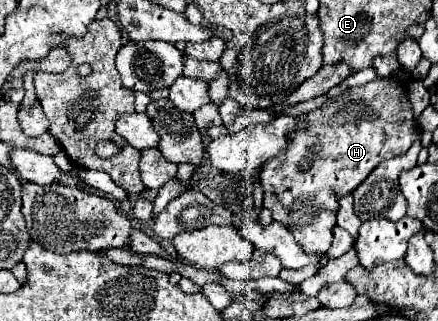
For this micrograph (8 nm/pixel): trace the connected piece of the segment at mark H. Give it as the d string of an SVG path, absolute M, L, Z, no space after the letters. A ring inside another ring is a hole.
M381 77L367 85L353 87L351 91L329 99L323 107L309 111L305 115L305 133L297 133L297 137L293 137L289 153L285 153L285 157L277 157L277 161L269 161L269 165L263 165L259 175L263 187L263 207L271 211L273 221L281 223L307 253L327 253L333 241L339 199L351 195L381 161L405 153L415 139L415 117L401 79Z

